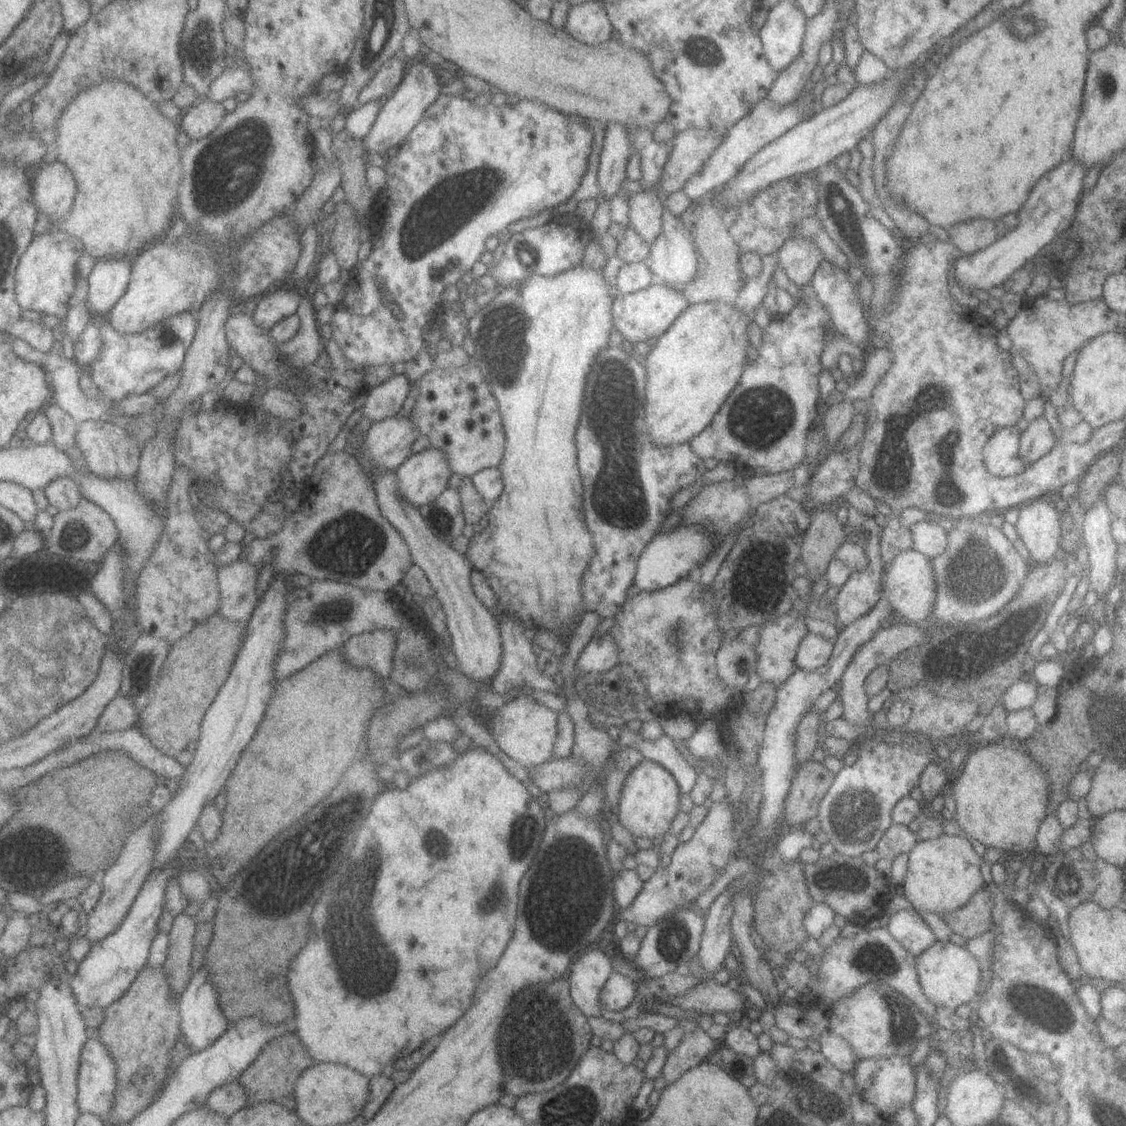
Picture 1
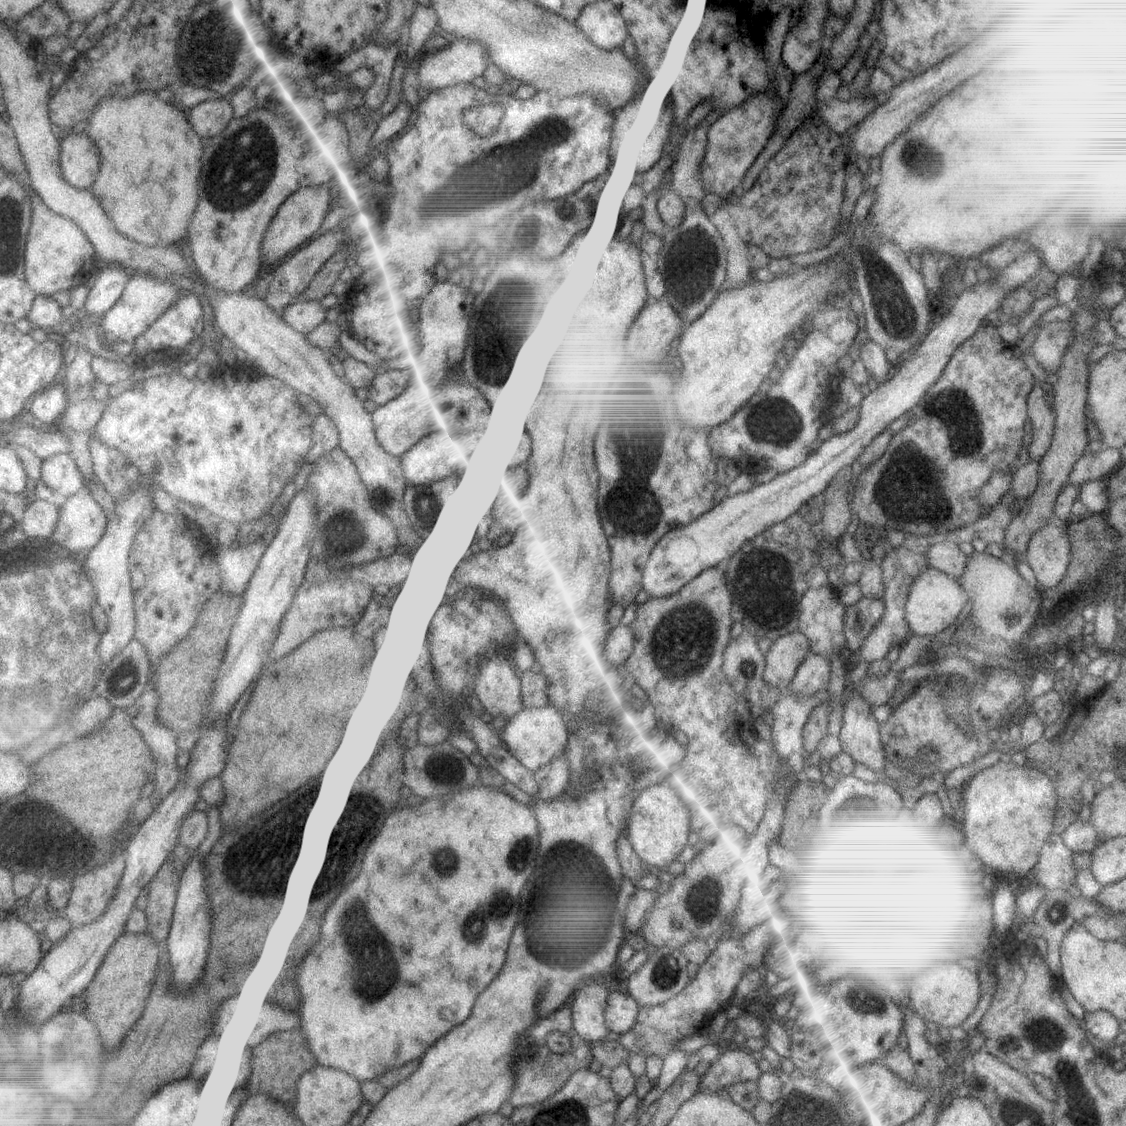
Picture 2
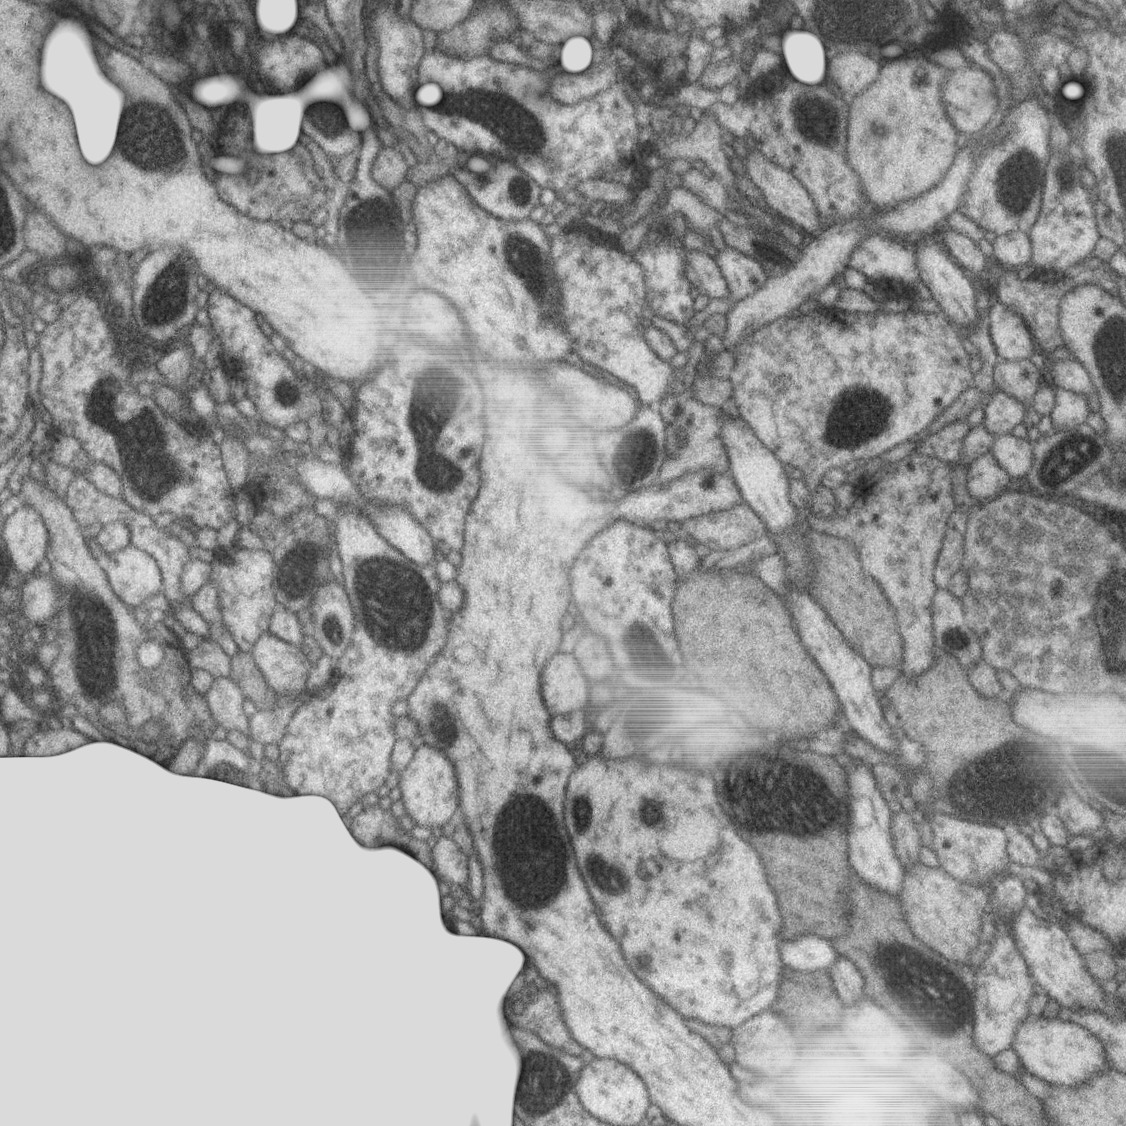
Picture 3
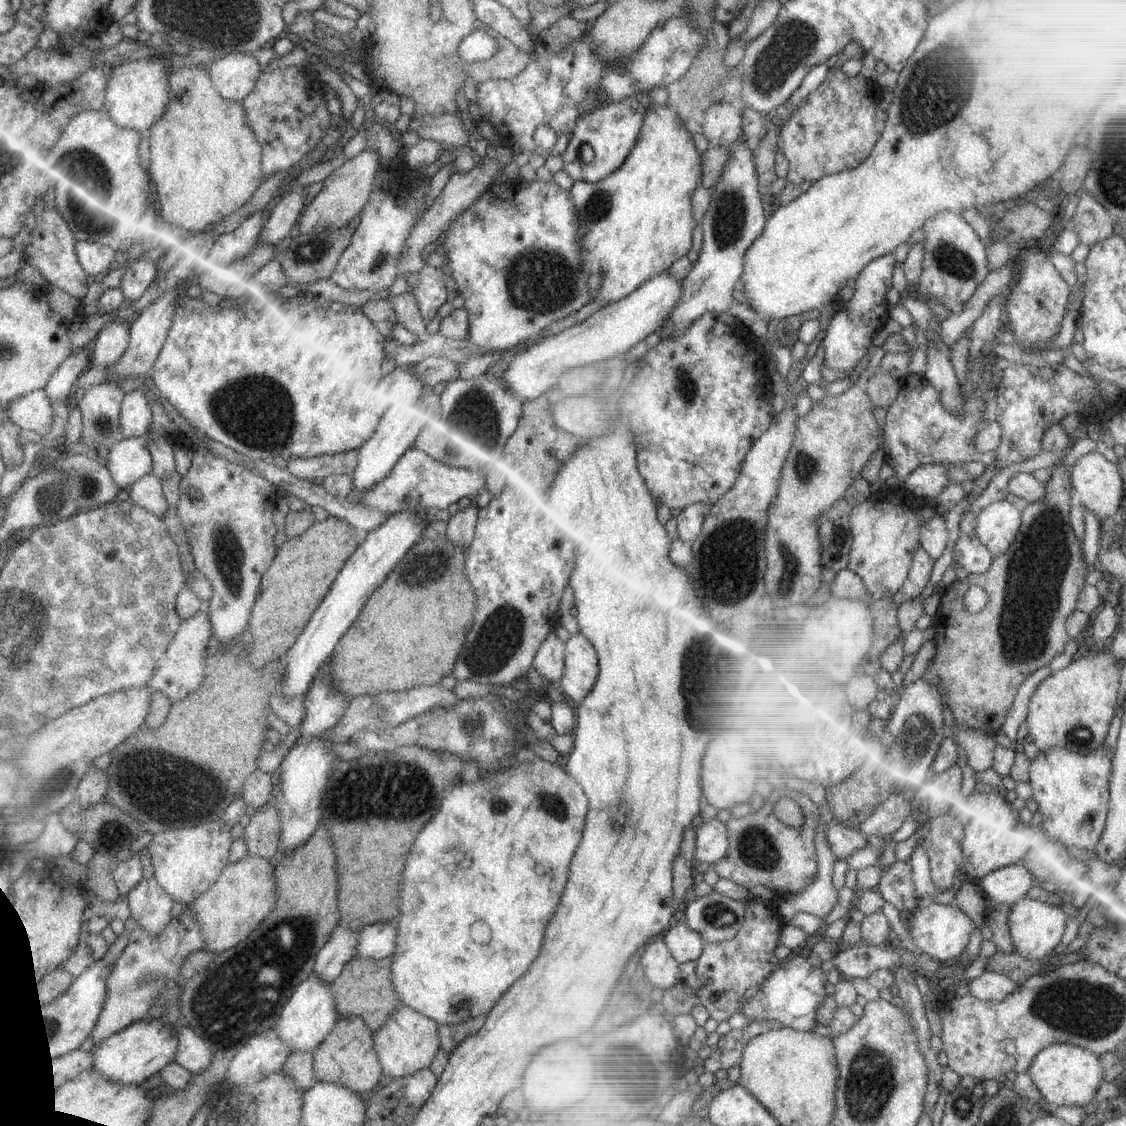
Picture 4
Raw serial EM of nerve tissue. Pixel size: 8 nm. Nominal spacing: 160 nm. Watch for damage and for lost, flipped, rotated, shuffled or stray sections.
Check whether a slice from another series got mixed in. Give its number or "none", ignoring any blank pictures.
none

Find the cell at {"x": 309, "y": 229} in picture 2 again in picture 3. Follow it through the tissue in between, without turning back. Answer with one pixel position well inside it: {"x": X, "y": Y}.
{"x": 782, "y": 191}

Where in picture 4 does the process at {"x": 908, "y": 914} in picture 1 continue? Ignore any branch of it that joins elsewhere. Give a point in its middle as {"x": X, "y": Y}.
{"x": 1007, "y": 885}

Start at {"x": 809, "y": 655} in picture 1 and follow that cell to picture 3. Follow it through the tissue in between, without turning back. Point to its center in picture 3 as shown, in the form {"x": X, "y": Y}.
{"x": 285, "y": 667}

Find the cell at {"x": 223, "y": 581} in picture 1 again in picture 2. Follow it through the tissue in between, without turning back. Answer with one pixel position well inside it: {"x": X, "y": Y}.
{"x": 239, "y": 567}

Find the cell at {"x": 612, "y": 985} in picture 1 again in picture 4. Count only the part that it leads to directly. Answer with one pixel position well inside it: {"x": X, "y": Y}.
{"x": 684, "y": 945}

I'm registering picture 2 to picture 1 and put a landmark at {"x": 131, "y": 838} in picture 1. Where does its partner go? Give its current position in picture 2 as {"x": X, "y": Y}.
{"x": 109, "y": 824}

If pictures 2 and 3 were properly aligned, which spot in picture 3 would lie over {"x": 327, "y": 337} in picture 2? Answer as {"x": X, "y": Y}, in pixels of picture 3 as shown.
{"x": 732, "y": 291}

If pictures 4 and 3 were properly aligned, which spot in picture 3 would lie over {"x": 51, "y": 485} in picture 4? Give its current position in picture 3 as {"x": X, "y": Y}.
{"x": 1076, "y": 467}

